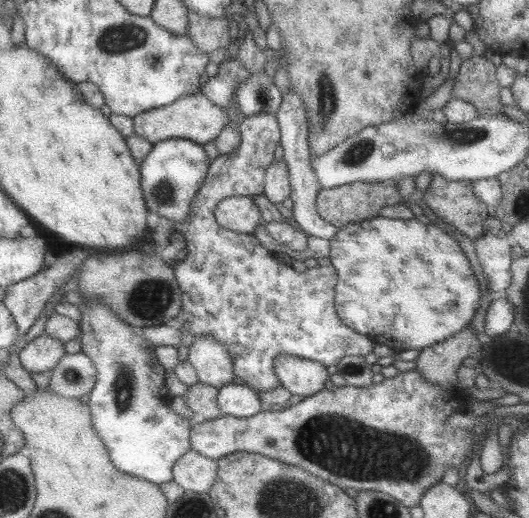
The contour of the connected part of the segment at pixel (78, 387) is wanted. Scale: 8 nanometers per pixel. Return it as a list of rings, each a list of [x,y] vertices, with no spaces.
[[[81,351],[65,354],[52,369],[49,388],[61,397],[83,397],[89,395],[97,381],[97,370],[93,360]]]

